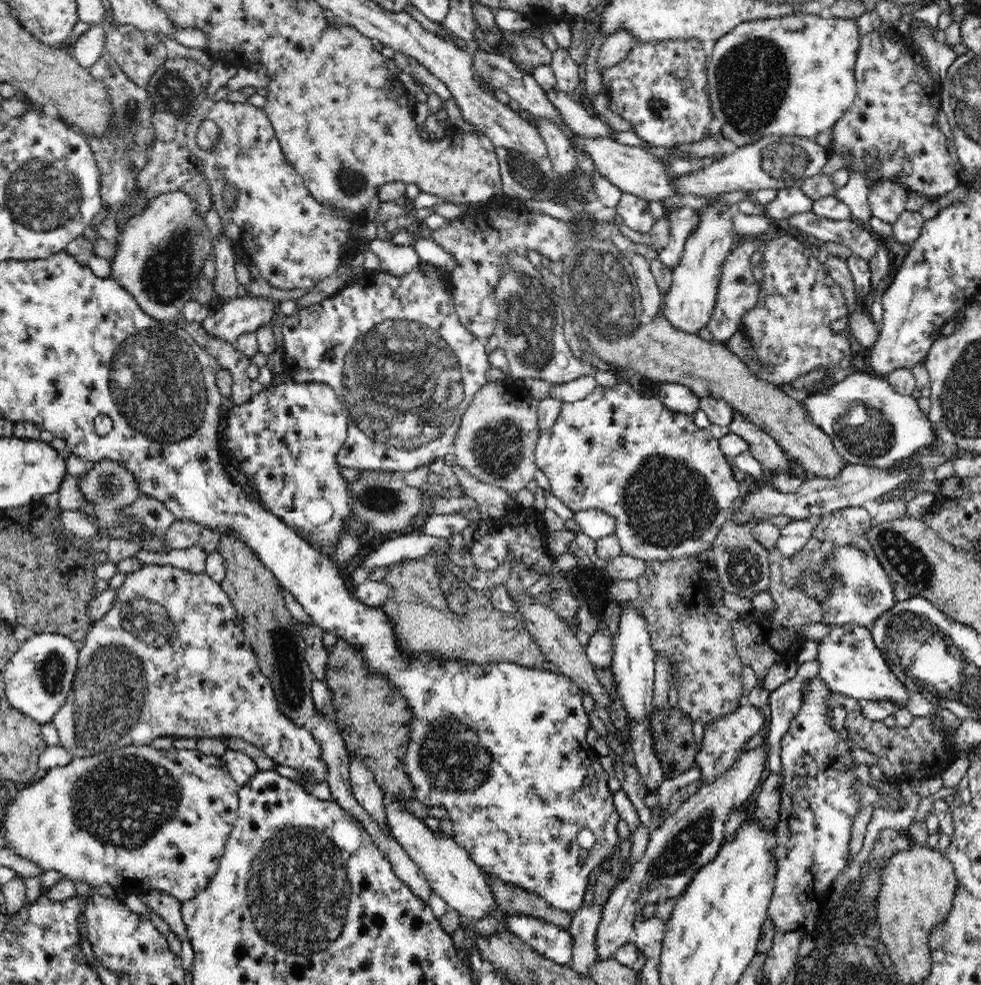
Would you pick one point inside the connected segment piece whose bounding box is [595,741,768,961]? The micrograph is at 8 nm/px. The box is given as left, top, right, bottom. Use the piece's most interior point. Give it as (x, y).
(687, 840)

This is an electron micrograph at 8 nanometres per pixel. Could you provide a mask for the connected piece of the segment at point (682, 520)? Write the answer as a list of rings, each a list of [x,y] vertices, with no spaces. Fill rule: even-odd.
[[[618,383],[614,388],[602,388],[596,386],[586,398],[576,402],[563,403],[560,415],[556,423],[550,429],[539,430],[539,438],[535,449],[535,463],[548,481],[550,491],[557,496],[558,500],[565,504],[572,512],[580,510],[598,509],[603,510],[615,520],[615,535],[620,540],[620,547],[624,555],[646,561],[667,562],[676,558],[698,555],[702,551],[712,552],[712,544],[719,533],[720,527],[732,513],[732,509],[740,500],[739,482],[728,465],[730,460],[720,449],[720,440],[712,436],[710,429],[696,427],[692,415],[680,411],[672,411],[664,405],[659,398],[646,398],[638,390],[632,390],[629,384]]]

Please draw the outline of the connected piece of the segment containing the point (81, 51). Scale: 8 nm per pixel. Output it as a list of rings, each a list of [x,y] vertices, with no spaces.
[[[96,24],[79,36],[71,52],[80,66],[89,69],[99,60],[105,50],[105,33],[102,25]]]

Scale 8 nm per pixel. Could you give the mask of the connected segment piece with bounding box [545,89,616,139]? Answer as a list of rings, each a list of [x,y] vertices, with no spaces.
[[[548,89],[545,91],[556,107],[556,110],[561,113],[565,125],[576,135],[584,135],[590,138],[608,137],[612,139],[613,130],[611,126],[598,115],[590,115],[583,104],[578,100],[573,99],[571,94],[564,93],[560,89]]]

